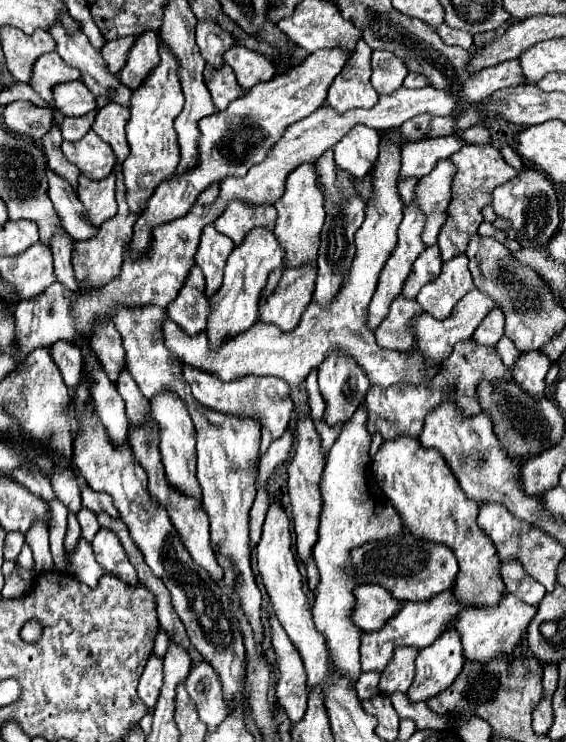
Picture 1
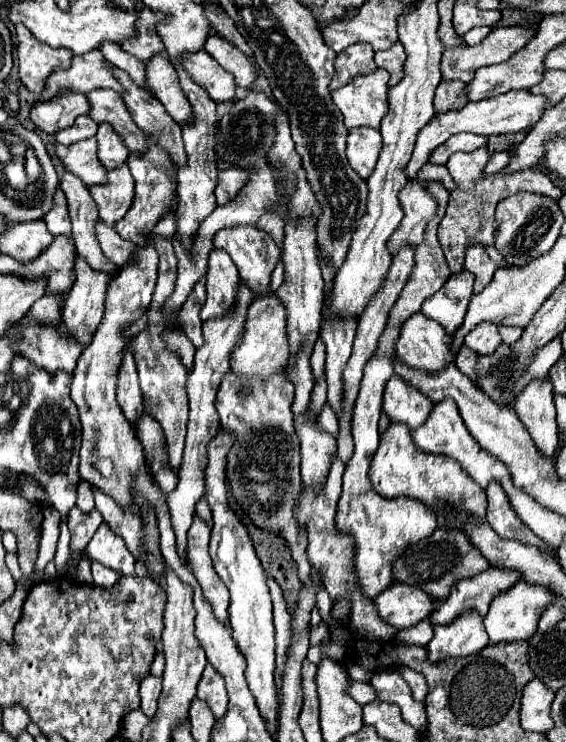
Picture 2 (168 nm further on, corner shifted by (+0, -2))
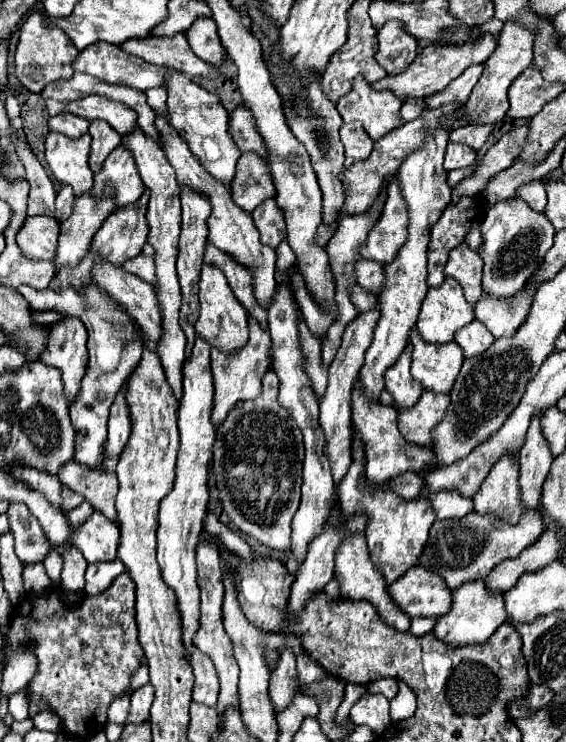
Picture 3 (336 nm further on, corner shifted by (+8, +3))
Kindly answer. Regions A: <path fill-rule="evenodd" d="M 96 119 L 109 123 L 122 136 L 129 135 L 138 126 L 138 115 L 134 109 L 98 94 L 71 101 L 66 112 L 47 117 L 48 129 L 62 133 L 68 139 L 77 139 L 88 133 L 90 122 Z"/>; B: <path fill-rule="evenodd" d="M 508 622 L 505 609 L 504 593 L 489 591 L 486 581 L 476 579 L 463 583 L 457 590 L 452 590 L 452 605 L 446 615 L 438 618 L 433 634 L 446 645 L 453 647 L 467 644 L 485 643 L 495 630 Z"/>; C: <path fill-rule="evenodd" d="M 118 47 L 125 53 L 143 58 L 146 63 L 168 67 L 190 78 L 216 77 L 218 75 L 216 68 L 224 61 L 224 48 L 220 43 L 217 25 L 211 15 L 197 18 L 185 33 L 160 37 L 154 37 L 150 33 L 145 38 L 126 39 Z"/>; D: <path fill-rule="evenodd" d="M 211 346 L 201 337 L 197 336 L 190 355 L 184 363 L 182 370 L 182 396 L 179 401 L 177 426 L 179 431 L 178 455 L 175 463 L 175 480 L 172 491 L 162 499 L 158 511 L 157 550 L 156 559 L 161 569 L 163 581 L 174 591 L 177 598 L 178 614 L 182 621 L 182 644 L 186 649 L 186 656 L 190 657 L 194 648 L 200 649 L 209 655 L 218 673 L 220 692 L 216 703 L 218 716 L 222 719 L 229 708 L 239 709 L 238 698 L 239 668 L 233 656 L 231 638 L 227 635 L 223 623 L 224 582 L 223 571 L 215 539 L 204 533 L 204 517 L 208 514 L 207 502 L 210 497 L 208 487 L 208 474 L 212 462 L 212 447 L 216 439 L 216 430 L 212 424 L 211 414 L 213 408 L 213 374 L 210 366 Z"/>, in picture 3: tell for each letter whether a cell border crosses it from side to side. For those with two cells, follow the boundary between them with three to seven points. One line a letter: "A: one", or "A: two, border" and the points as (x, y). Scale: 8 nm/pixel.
A: two, border (66, 112), (72, 112), (90, 121)
B: one
C: two, border (185, 33), (184, 35), (190, 48), (200, 58), (216, 67)
D: two, border (203, 532), (194, 550), (196, 585), (199, 588), (198, 627), (192, 640), (194, 647)

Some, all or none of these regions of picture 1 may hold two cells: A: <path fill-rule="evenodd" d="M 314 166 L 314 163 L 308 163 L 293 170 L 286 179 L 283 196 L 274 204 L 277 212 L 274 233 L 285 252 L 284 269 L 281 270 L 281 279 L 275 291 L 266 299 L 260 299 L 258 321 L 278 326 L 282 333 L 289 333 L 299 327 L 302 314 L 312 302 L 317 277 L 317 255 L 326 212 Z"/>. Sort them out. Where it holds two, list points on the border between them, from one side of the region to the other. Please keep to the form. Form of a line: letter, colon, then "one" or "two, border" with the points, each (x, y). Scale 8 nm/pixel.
A: two, border (284, 268), (299, 267), (306, 264), (316, 268)

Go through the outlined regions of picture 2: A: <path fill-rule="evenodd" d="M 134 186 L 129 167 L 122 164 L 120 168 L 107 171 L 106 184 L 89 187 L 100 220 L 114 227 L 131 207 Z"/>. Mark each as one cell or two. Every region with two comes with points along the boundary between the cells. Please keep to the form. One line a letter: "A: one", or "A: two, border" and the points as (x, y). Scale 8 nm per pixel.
A: one

